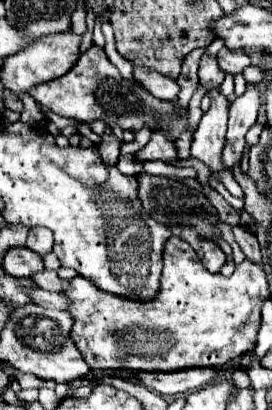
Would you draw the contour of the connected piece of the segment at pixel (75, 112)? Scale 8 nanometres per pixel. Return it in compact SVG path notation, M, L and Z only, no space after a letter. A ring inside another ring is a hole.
M90 46L68 74L64 74L62 78L38 84L28 94L42 106L48 106L52 112L66 118L76 118L80 122L102 120L108 126L118 124L122 130L136 130L136 132L144 124L150 124L152 132L160 130L164 136L166 134L180 136L180 132L188 130L188 114L178 112L176 102L158 100L140 84L130 86L128 82L124 82L118 68L106 58L104 50L98 46Z

